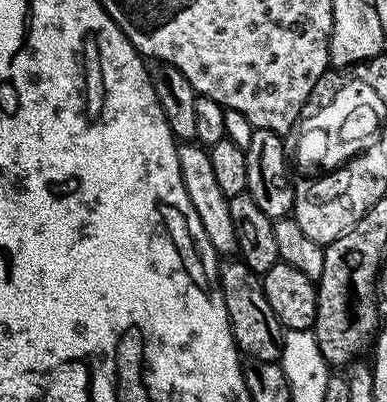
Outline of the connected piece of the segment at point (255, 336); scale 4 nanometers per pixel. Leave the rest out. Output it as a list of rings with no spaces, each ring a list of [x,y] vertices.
[[[225,260],[220,263],[217,281],[227,304],[227,316],[238,351],[246,359],[255,362],[280,362],[285,330],[275,317],[271,304],[267,304],[258,274],[251,272],[251,268],[240,260]]]

